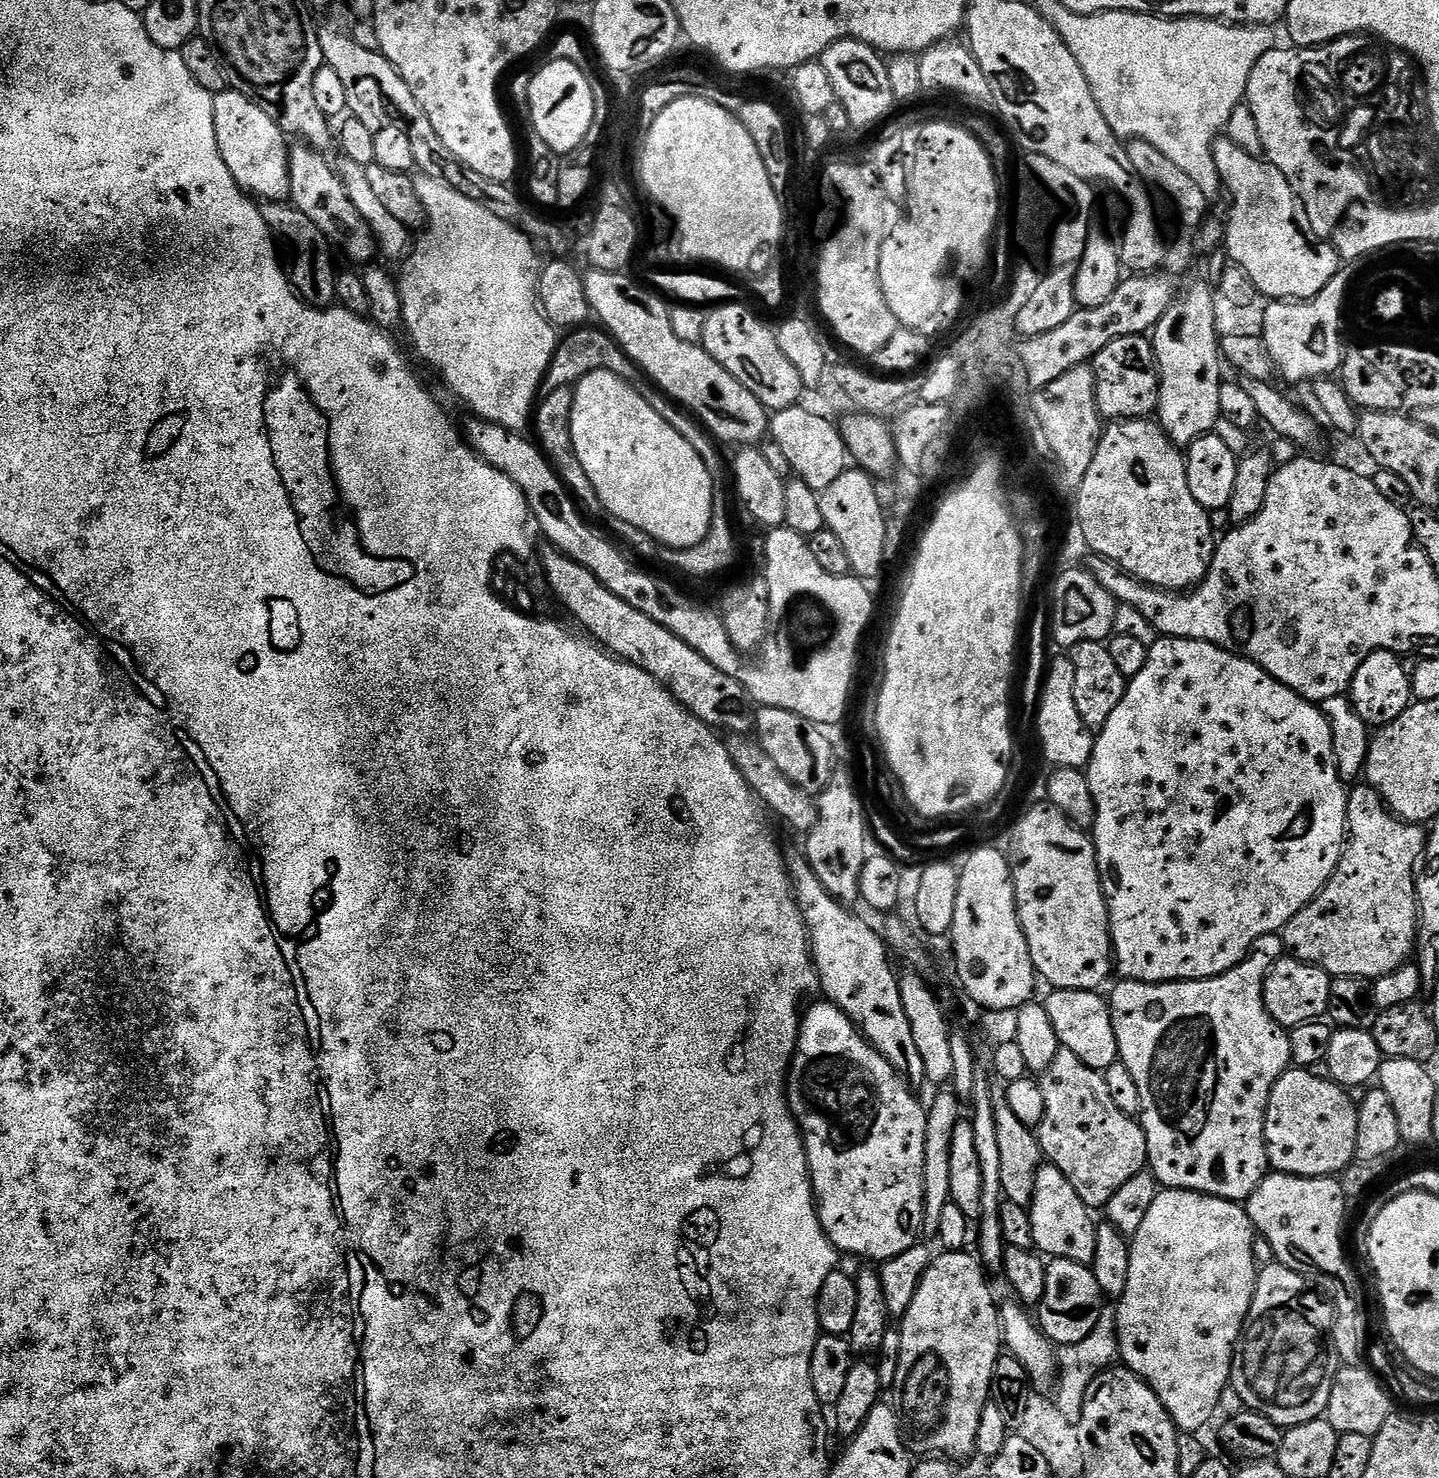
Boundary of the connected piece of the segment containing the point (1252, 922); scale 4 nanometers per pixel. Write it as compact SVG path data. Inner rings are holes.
M1166 636L1157 639L1156 643L1149 647L1146 666L1142 666L1142 670L1138 670L1138 674L1128 680L1128 688L1124 692L1122 702L1118 702L1114 714L1110 714L1106 726L1099 729L1098 735L1095 737L1086 775L1090 782L1090 794L1094 794L1094 806L1096 807L1096 821L1090 829L1090 835L1092 844L1096 847L1096 865L1100 875L1100 885L1108 903L1108 929L1112 932L1114 968L1117 973L1121 972L1119 975L1125 980L1137 980L1147 984L1171 984L1173 980L1209 980L1212 976L1220 976L1224 972L1229 972L1234 965L1241 964L1244 957L1251 952L1252 944L1259 936L1271 936L1279 933L1328 885L1329 878L1336 873L1336 867L1340 865L1340 856L1346 847L1349 789L1338 774L1338 766L1334 758L1334 742L1330 738L1330 722L1326 722L1323 711L1313 701L1302 698L1294 690L1282 686L1282 682L1278 682L1270 674L1266 674L1266 670L1262 670L1245 656L1236 656L1232 652L1226 651L1225 648L1219 648L1210 642Z

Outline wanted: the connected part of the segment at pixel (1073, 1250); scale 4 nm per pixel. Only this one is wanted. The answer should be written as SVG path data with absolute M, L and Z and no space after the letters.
M1045 1163L1036 1171L1036 1189L1032 1192L1032 1202L1028 1208L1028 1217L1034 1230L1034 1242L1045 1257L1058 1260L1073 1260L1079 1264L1091 1265L1094 1258L1094 1238L1096 1237L1097 1221L1092 1220L1093 1213L1078 1198L1074 1186L1066 1182L1062 1170L1058 1170L1053 1164Z

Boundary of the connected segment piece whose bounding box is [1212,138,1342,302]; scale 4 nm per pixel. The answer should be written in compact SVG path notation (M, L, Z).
M1227 138L1217 139L1212 145L1214 166L1220 175L1220 183L1232 195L1232 213L1226 223L1226 245L1228 244L1228 260L1241 267L1250 276L1261 297L1269 296L1269 301L1278 300L1313 300L1316 295L1334 278L1342 267L1342 257L1333 245L1328 242L1313 243L1307 235L1300 233L1296 225L1298 201L1292 191L1290 182L1267 159L1251 156Z

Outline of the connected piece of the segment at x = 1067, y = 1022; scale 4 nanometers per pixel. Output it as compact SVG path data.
M1057 988L1049 991L1048 1000L1043 1001L1043 1006L1050 1014L1050 1022L1054 1022L1054 1034L1058 1034L1060 1047L1070 1050L1070 1054L1082 1058L1086 1066L1096 1072L1103 1072L1120 1059L1118 1038L1114 1034L1112 1009L1109 1001L1100 997L1099 991L1070 990Z

